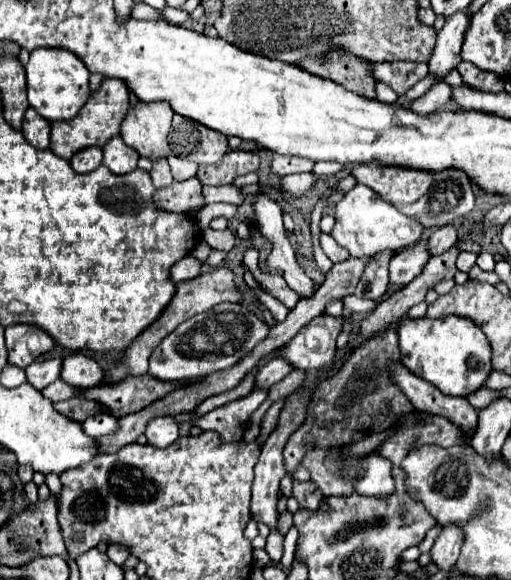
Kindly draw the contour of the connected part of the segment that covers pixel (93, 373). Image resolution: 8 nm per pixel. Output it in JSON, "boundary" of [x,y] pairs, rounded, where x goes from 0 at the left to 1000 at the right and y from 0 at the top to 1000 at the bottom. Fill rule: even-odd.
{"boundary":[[[139,610],[123,621],[119,655],[127,655],[131,662],[139,662],[147,669],[194,666],[194,659],[202,659],[202,648],[205,645],[202,645],[198,631],[162,610]]]}

